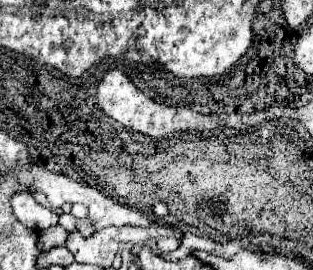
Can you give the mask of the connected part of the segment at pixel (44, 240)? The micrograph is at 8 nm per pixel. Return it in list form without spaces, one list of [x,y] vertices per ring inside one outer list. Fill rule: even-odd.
[[[59,224],[49,227],[39,233],[39,251],[47,253],[55,247],[61,247],[67,241],[68,233]]]

